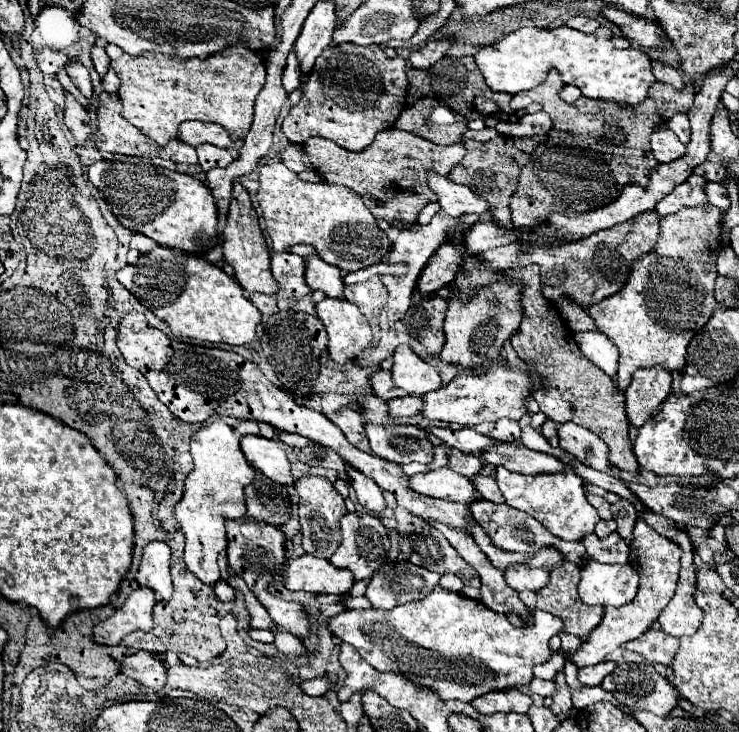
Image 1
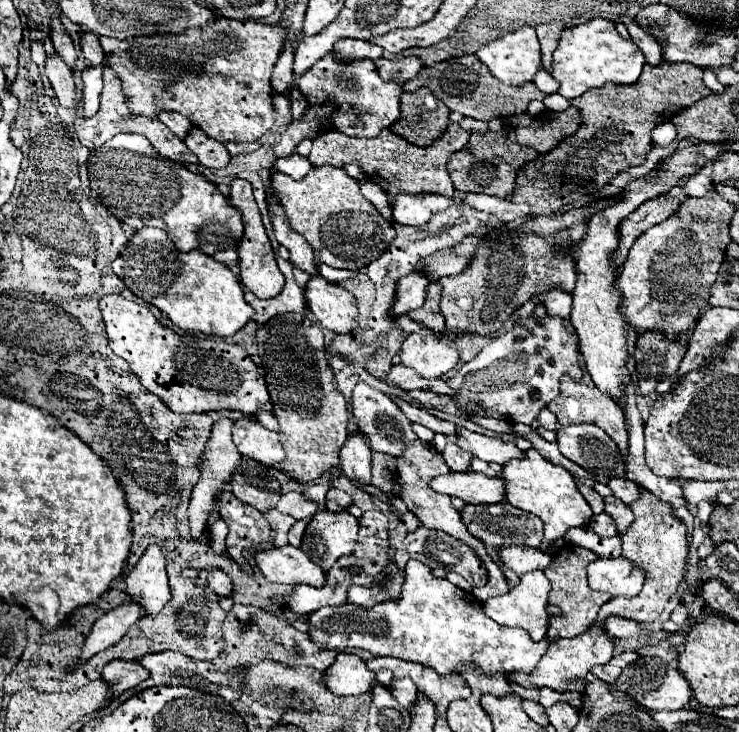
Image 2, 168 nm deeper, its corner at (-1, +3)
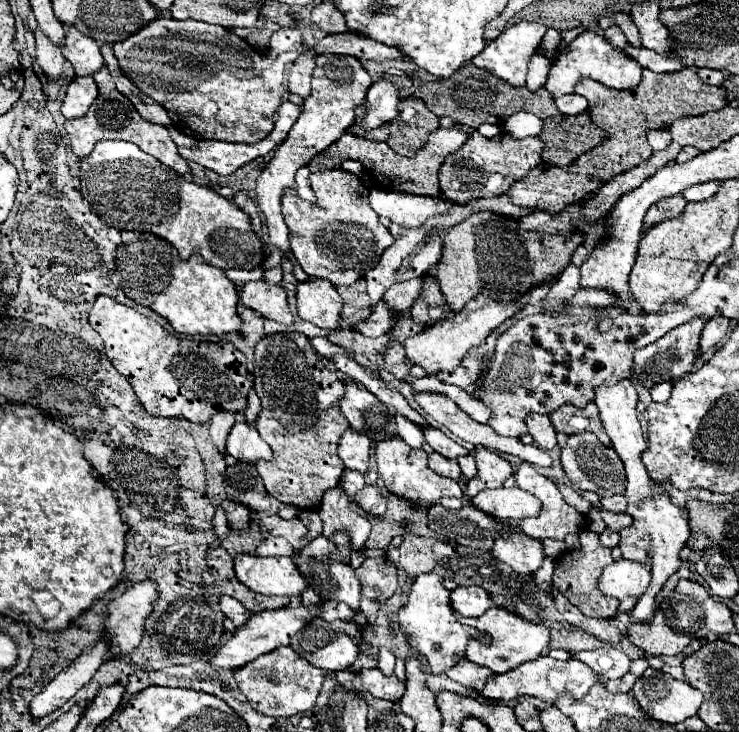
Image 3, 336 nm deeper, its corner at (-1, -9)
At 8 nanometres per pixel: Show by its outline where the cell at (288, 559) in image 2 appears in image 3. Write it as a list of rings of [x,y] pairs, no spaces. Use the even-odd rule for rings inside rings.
[[[240,554],[234,560],[234,570],[242,584],[266,596],[302,596],[308,588],[304,576],[288,556],[262,558]]]

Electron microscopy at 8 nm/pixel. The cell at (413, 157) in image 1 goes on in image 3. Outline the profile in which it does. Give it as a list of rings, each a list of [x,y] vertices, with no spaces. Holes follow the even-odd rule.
[[[438,128],[434,134],[430,134],[426,148],[422,148],[418,156],[404,158],[396,154],[386,142],[370,142],[370,140],[362,140],[352,134],[342,134],[342,140],[336,140],[334,144],[330,144],[330,148],[314,156],[308,168],[310,172],[322,172],[322,170],[340,168],[344,160],[356,160],[364,166],[364,170],[370,174],[370,178],[376,182],[378,188],[388,188],[392,192],[408,192],[416,196],[440,196],[438,170],[442,162],[446,160],[446,156],[460,150],[466,140],[468,140],[468,134],[460,132],[458,128]]]

